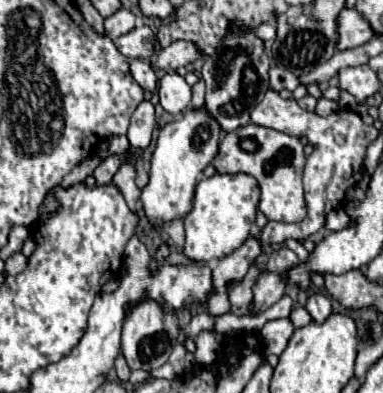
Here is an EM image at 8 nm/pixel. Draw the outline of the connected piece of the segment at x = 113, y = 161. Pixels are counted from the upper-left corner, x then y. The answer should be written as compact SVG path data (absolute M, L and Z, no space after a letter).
M115 154L115 156L109 156L105 162L101 162L101 164L95 168L95 172L93 172L95 184L109 184L111 178L113 178L113 174L115 174L117 168L121 166L123 158L125 158L125 156L117 156L117 154Z

